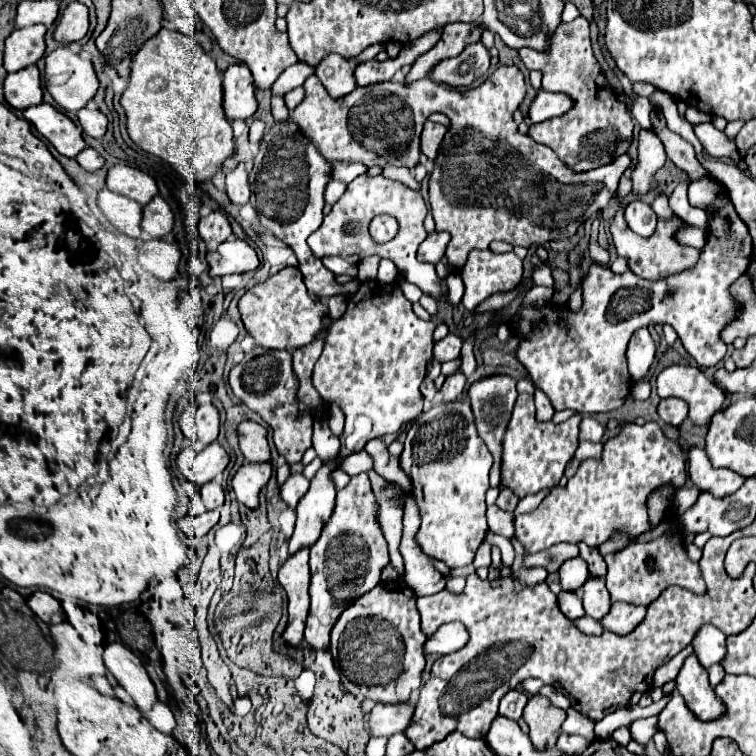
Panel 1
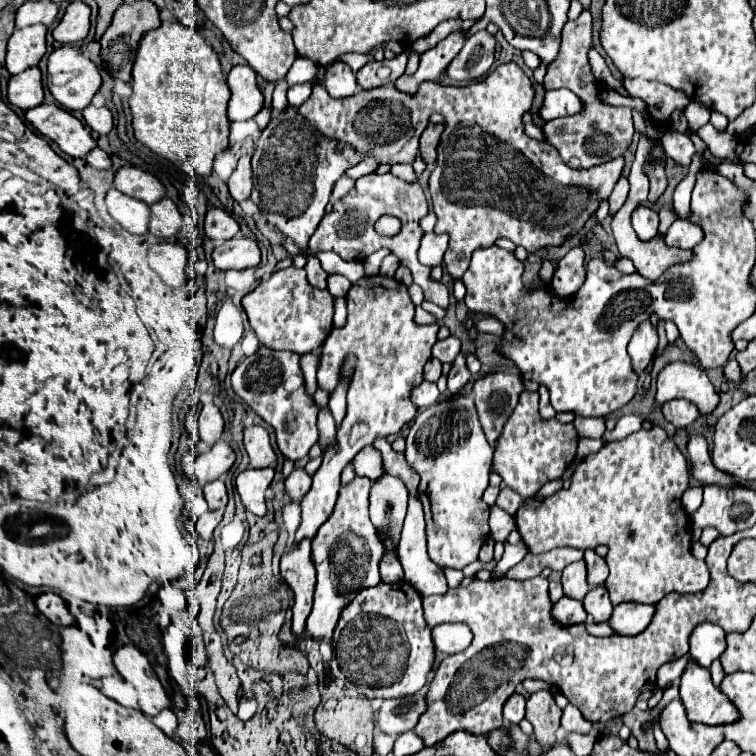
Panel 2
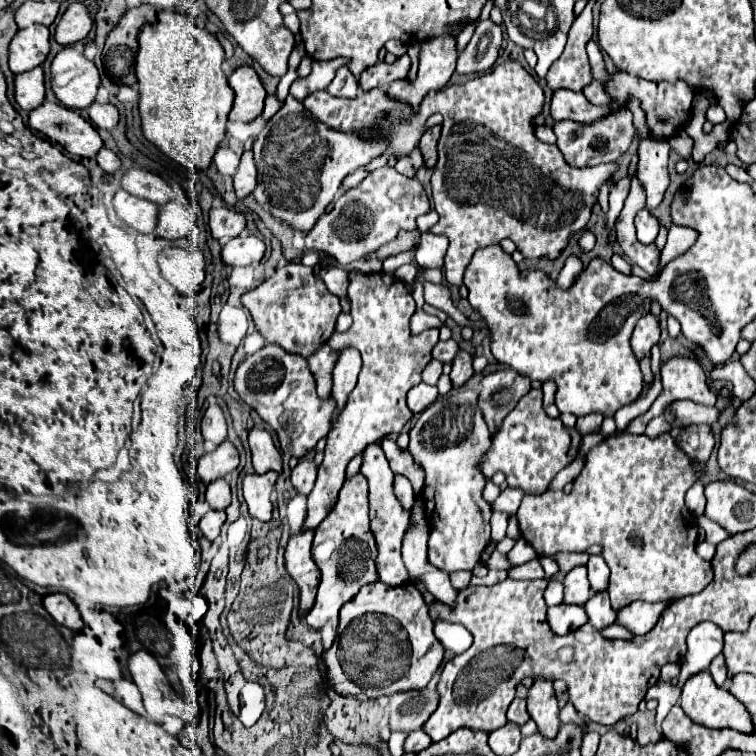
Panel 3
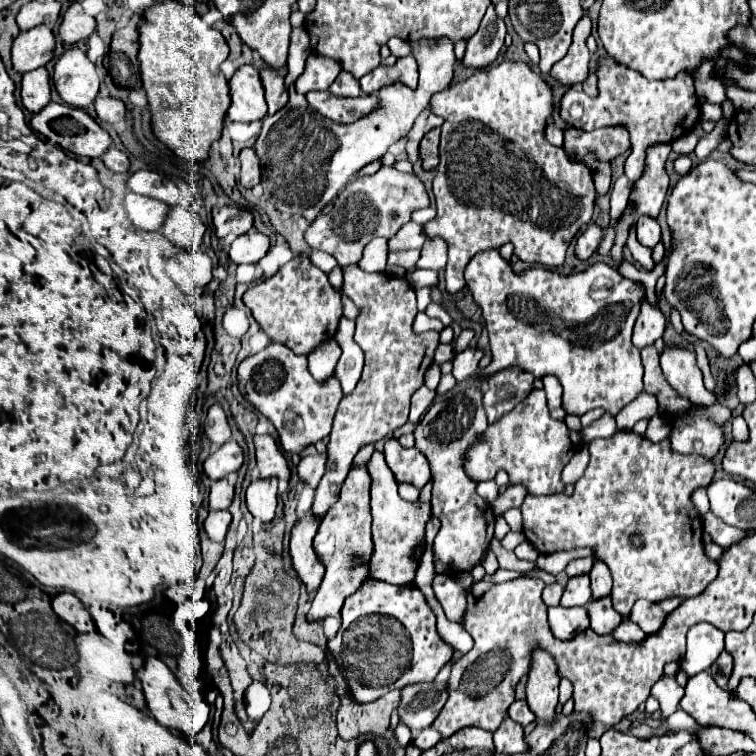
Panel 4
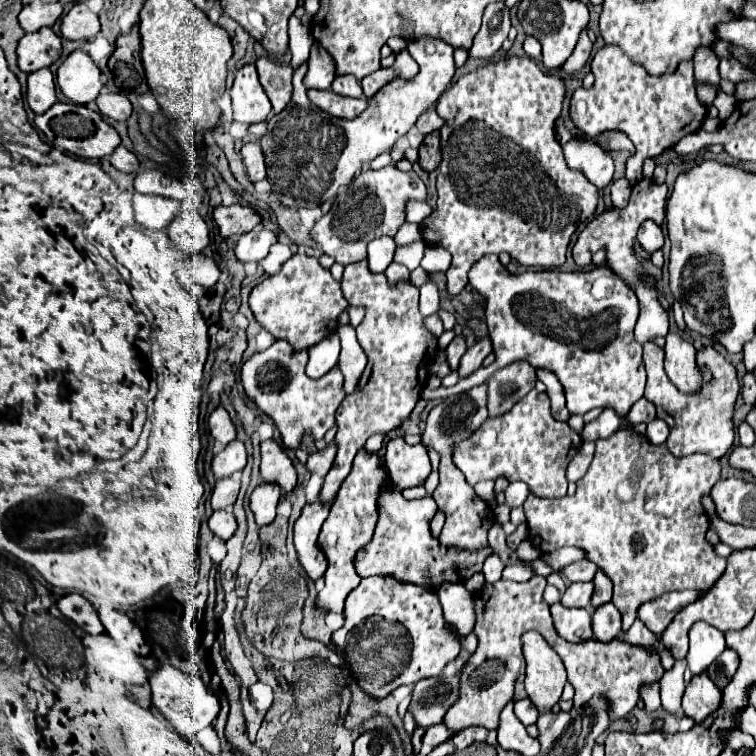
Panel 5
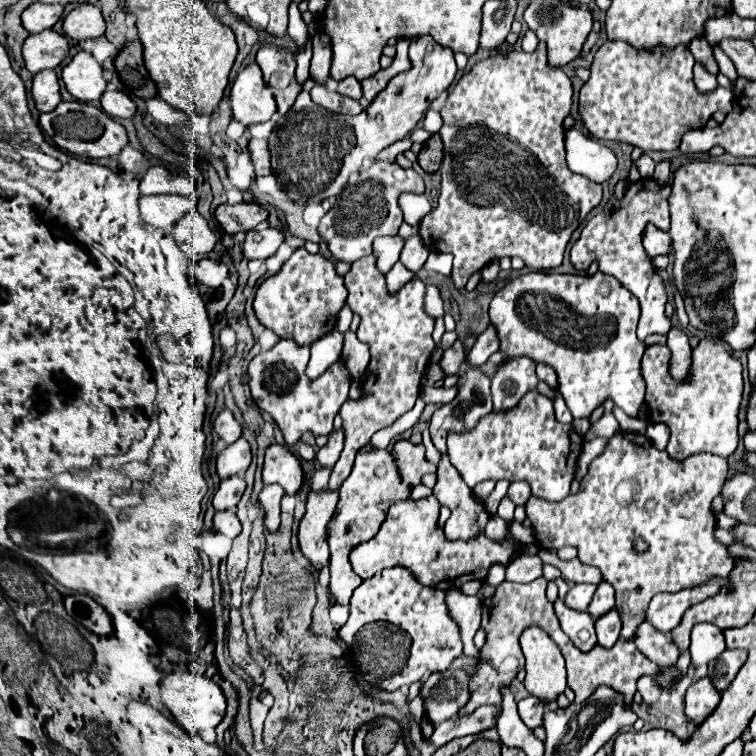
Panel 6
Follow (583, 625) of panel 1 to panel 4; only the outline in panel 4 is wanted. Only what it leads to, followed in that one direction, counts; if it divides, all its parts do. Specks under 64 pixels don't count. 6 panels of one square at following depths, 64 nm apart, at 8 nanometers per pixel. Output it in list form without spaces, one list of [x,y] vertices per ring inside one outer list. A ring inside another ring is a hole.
[[[622,622],[618,628],[614,628],[612,632],[615,640],[631,643],[631,642],[641,642],[646,638],[647,634],[642,632],[636,624],[632,622]]]

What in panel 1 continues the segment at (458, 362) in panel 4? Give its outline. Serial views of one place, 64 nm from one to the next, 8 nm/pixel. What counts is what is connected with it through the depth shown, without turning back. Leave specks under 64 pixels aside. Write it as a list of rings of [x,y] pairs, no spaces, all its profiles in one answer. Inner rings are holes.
[[[454,372],[454,374],[446,376],[446,382],[444,382],[442,388],[438,390],[438,396],[440,396],[444,402],[454,402],[454,400],[458,400],[458,396],[462,394],[464,384],[466,384],[466,378],[464,378],[460,372]]]

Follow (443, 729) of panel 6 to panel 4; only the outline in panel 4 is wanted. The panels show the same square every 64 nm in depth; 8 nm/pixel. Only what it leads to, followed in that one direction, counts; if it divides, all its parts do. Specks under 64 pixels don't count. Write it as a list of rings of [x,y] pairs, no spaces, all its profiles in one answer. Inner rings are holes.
[[[424,728],[420,730],[414,738],[412,738],[412,744],[420,750],[428,750],[432,748],[436,742],[440,742],[440,736],[436,736],[436,730],[434,728]]]

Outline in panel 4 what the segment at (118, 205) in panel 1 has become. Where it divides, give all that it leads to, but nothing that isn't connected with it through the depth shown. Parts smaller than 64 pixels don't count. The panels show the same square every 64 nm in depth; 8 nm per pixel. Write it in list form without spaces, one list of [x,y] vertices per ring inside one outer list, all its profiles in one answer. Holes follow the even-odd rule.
[[[126,192],[122,198],[122,206],[126,210],[128,220],[146,232],[154,232],[162,226],[170,206],[160,204],[160,200],[152,200],[148,196],[140,196],[134,192]]]

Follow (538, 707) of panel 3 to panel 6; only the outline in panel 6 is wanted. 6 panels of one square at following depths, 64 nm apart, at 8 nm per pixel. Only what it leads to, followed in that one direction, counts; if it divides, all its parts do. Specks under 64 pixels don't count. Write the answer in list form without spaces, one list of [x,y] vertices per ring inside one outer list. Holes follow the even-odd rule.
[[[536,626],[522,632],[520,646],[526,658],[526,690],[544,704],[554,702],[566,688],[566,668],[558,646]]]

